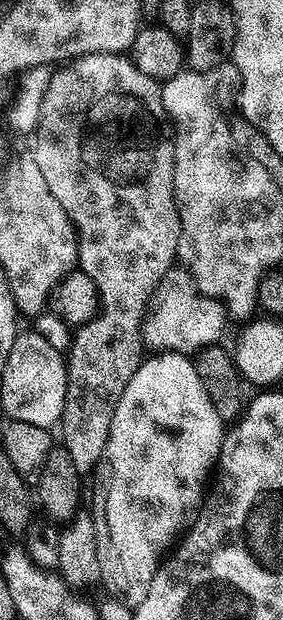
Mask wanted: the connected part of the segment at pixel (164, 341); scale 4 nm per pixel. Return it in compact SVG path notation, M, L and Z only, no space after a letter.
M198 293L191 294L192 296L171 295L168 299L158 295L154 296L153 302L148 306L141 328L141 338L152 352L191 357L222 340L225 311L216 300Z

